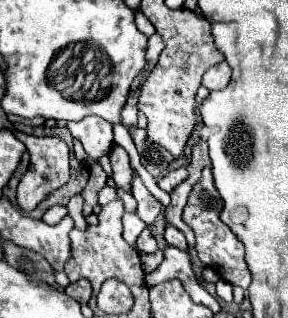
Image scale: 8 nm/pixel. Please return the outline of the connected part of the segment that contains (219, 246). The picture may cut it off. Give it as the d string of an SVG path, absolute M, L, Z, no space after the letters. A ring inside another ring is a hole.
M205 166L201 172L201 180L193 184L191 188L189 202L183 210L183 220L195 232L195 250L199 260L205 266L213 268L215 272L219 272L219 276L227 280L229 284L241 286L243 290L247 290L251 284L251 274L247 272L247 264L243 260L243 244L239 244L235 234L219 220L219 208L221 208L221 200L219 200L219 192L215 192L215 186L213 186L213 174L211 174L211 168Z

